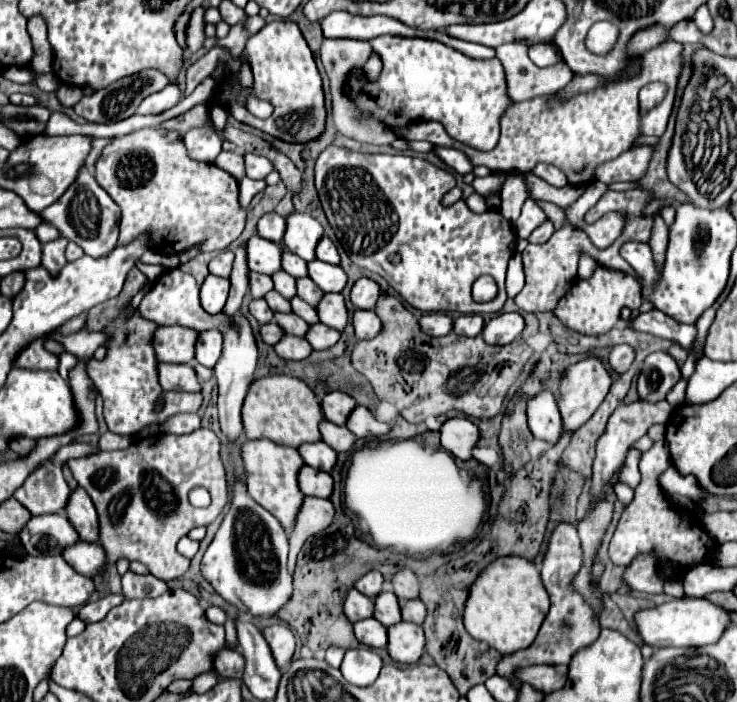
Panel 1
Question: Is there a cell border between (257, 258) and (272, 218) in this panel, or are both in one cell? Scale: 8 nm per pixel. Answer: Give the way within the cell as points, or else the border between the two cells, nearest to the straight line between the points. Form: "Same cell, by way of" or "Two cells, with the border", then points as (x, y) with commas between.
Two cells, with the border (256, 234), (260, 235), (262, 238), (265, 238), (266, 240), (273, 240), (274, 242), (282, 243)

